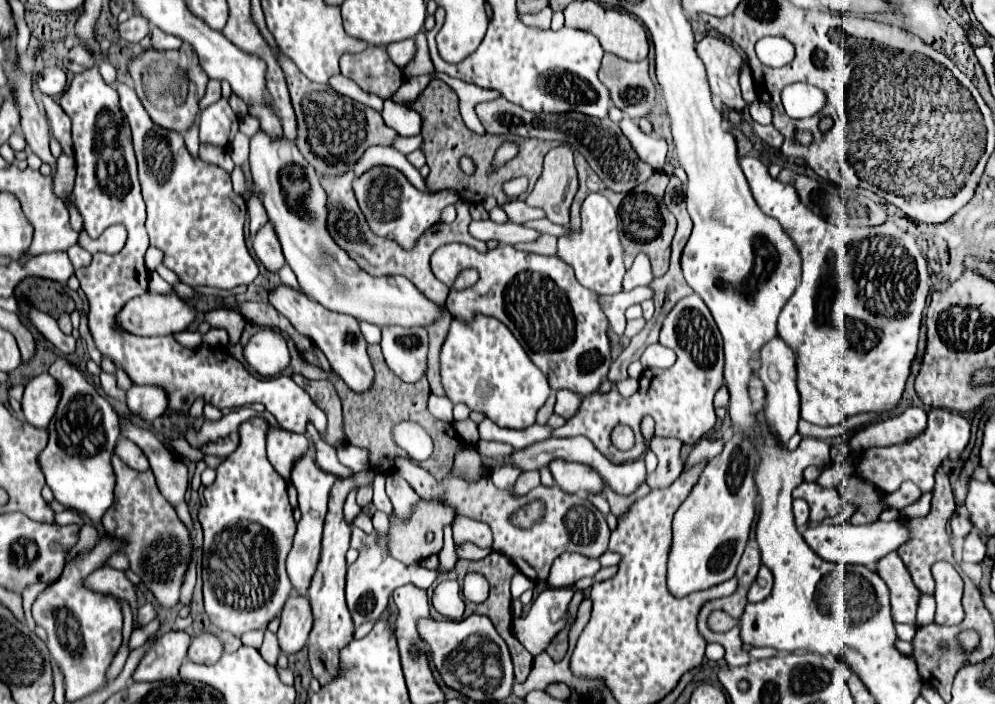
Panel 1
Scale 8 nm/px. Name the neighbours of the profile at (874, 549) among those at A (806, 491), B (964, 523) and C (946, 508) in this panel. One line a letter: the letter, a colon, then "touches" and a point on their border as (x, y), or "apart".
A: touches (815, 525)
B: apart
C: touches (909, 534)

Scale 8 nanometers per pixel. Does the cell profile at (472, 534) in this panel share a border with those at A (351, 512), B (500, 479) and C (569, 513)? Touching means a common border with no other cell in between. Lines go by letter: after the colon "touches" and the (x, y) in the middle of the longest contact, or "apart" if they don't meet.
A: apart
B: apart
C: touches (481, 522)

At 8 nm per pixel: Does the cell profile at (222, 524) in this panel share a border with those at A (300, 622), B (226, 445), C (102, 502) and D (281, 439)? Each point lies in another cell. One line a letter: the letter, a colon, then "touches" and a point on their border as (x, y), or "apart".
A: touches (283, 605)
B: touches (236, 446)
C: apart
D: touches (269, 459)

